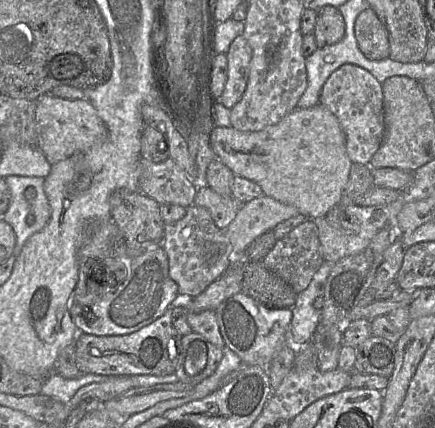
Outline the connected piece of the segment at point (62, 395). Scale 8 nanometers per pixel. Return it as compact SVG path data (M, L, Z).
M53 372L43 381L39 394L68 403L81 387L90 383L104 382L108 377L110 376L85 373L79 378L66 379Z

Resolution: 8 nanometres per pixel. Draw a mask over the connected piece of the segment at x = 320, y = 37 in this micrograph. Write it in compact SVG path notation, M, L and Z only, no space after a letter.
M327 5L317 11L313 35L319 48L336 44L343 39L345 21L338 8Z

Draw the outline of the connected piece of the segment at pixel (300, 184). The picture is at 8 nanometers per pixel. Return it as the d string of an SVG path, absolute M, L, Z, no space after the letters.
M325 106L296 108L278 123L260 131L240 131L232 127L209 125L209 144L215 157L227 165L234 175L257 183L267 195L279 202L295 207L308 219L324 216L342 198L348 183L352 161L346 151L345 134L336 116Z

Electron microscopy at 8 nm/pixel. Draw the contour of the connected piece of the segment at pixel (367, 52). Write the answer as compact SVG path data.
M371 7L357 16L354 31L358 47L368 59L382 60L390 57L388 34Z

